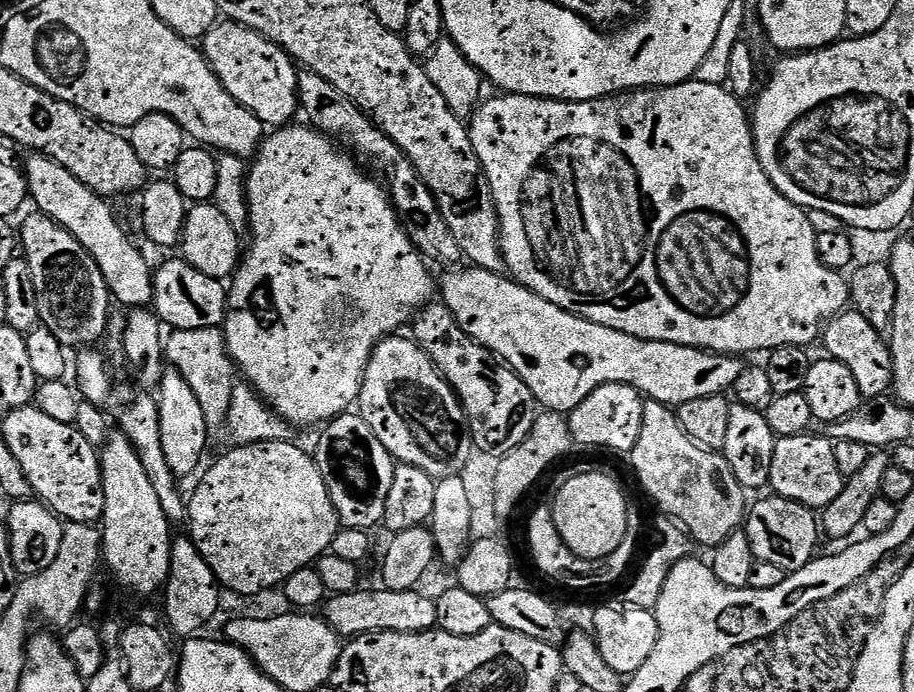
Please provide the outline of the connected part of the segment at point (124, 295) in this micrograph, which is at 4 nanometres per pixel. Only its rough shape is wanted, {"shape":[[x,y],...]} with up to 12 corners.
{"shape":[[49,156],[28,195],[98,262],[129,309],[151,305],[154,268],[107,199]]}

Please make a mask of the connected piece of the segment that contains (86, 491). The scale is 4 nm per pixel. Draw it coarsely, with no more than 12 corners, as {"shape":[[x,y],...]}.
{"shape":[[35,406],[2,435],[68,524],[104,519],[98,448]]}

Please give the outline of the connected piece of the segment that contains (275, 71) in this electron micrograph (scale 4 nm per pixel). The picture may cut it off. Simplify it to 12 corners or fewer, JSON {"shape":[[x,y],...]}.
{"shape":[[220,22],[202,51],[263,124],[301,107],[298,68],[273,40]]}

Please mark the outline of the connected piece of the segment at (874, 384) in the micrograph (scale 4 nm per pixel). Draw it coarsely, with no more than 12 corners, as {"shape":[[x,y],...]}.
{"shape":[[845,310],[822,333],[865,401],[894,388],[889,341]]}

